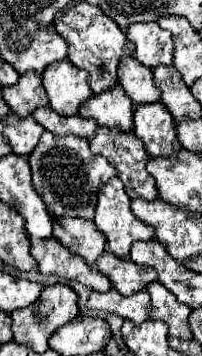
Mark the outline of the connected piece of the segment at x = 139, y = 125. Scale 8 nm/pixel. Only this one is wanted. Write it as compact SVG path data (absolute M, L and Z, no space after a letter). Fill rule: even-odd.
M161 102L135 106L133 134L143 140L145 150L147 154L151 154L151 158L177 156L181 150L173 116Z

